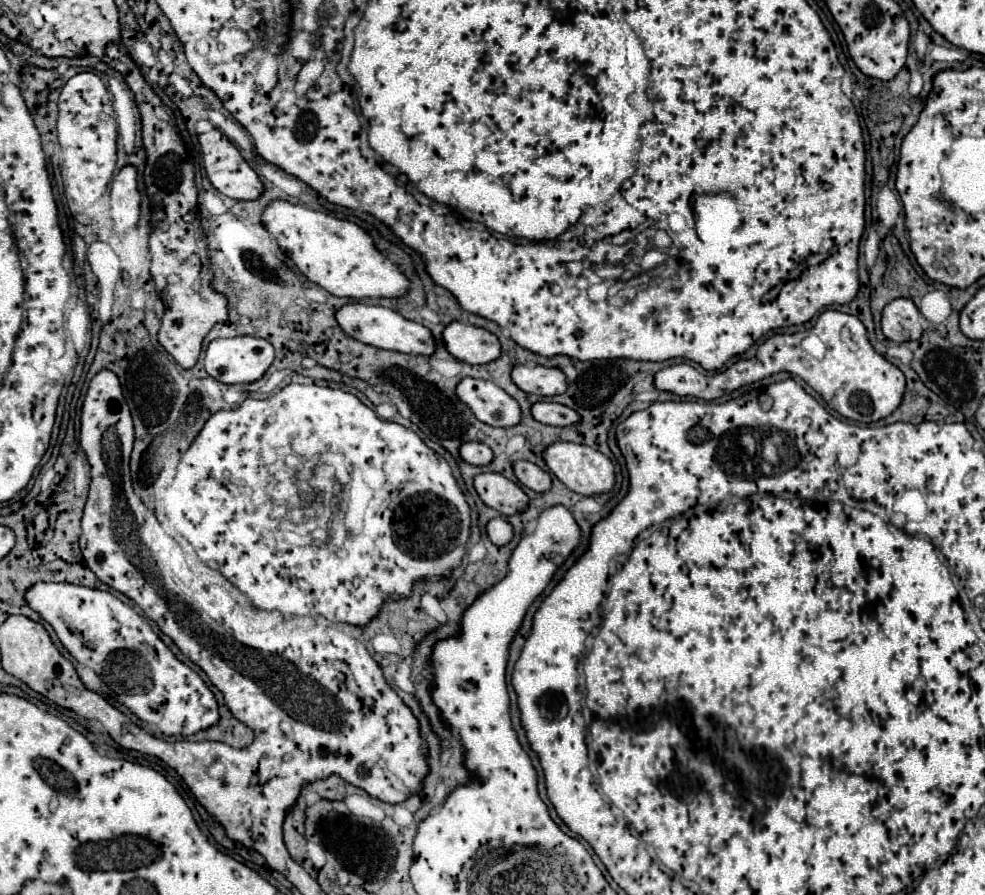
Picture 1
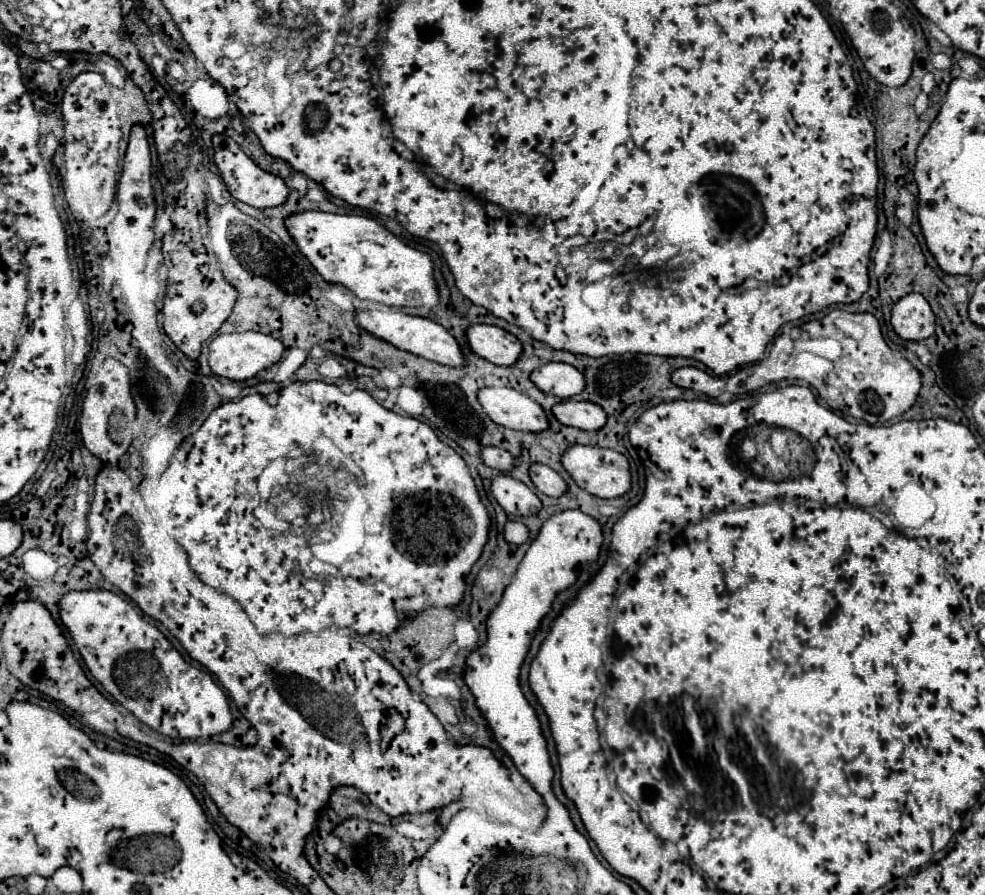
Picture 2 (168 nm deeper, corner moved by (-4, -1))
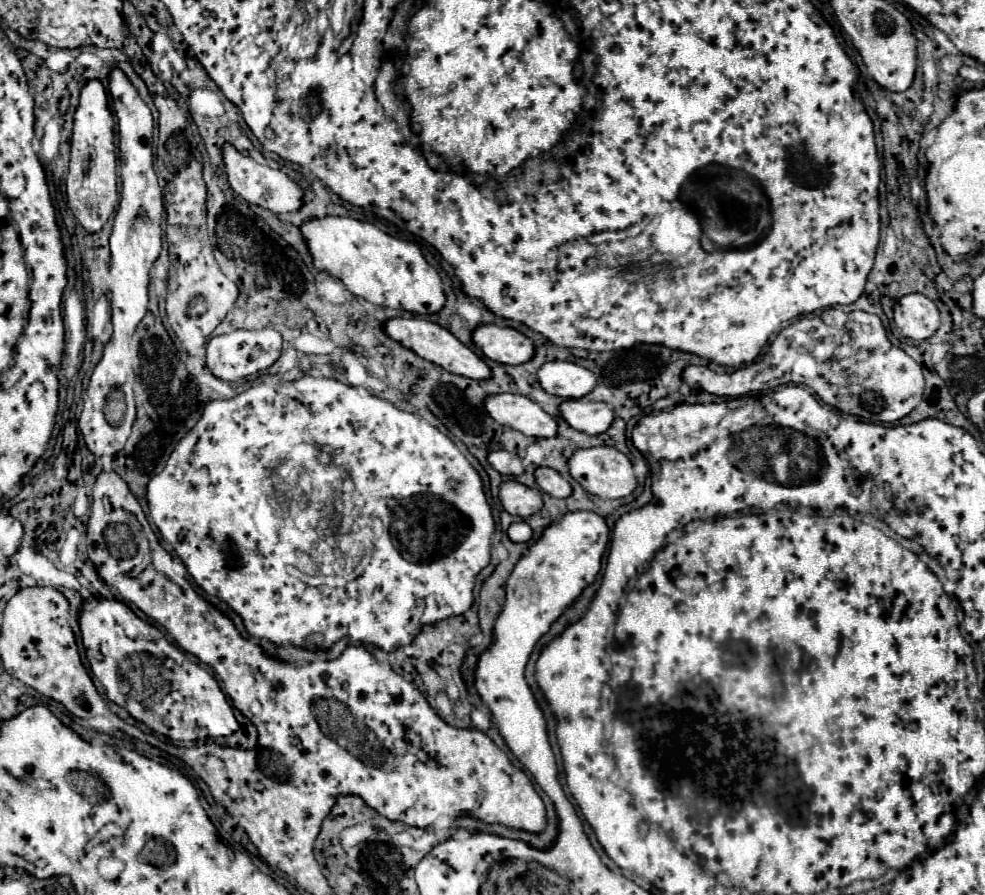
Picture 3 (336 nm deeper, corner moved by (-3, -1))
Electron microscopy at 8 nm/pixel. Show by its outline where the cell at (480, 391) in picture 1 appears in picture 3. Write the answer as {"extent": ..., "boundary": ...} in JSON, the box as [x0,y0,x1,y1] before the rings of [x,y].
{"extent":[485,393,557,439],"boundary":[[[497,393],[485,401],[487,413],[501,425],[515,429],[527,437],[541,439],[553,437],[557,433],[557,421],[547,415],[539,403],[517,395],[517,393]]]}

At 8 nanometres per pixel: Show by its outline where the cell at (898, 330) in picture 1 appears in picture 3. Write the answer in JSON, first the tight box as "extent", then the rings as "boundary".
{"extent":[893,293,941,341],"boundary":[[[909,293],[897,299],[893,307],[893,319],[903,335],[915,341],[929,339],[941,323],[937,305],[921,293]]]}

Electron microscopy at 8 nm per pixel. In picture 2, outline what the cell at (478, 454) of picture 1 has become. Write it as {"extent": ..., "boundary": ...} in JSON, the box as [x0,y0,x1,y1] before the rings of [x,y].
{"extent":[482,447,514,471],"boundary":[[[484,447],[482,449],[482,461],[488,467],[494,467],[498,471],[510,471],[514,467],[514,457],[500,447]]]}

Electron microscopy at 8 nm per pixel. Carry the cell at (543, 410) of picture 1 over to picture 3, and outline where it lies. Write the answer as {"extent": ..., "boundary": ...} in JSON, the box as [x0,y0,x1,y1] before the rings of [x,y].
{"extent":[559,399,613,435],"boundary":[[[567,399],[559,407],[561,419],[569,423],[573,429],[587,433],[587,435],[599,435],[607,431],[613,423],[613,409],[607,403],[587,403],[581,399]]]}

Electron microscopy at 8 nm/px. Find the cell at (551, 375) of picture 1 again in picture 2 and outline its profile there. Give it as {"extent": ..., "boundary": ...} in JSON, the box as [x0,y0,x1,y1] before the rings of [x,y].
{"extent":[530,363,584,399],"boundary":[[[544,363],[542,367],[532,371],[530,377],[544,393],[556,395],[560,399],[568,399],[572,395],[578,395],[584,389],[584,375],[568,365],[568,363]]]}

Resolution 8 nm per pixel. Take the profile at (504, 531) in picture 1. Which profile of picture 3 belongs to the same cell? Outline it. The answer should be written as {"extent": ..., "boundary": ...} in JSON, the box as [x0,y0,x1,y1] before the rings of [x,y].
{"extent":[507,521,531,543],"boundary":[[[525,521],[519,523],[511,523],[511,527],[507,529],[507,535],[513,543],[525,543],[531,537],[531,527]]]}

